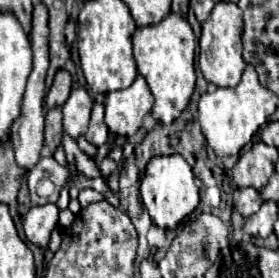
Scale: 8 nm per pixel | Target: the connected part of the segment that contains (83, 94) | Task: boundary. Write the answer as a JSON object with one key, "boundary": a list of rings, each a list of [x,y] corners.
{"boundary":[[[76,87],[68,101],[64,103],[64,133],[68,133],[72,139],[78,139],[86,133],[88,121],[90,121],[90,109],[92,99],[84,87]]]}

